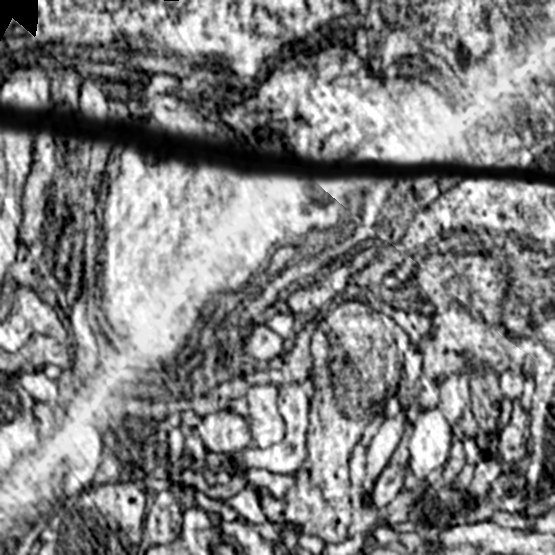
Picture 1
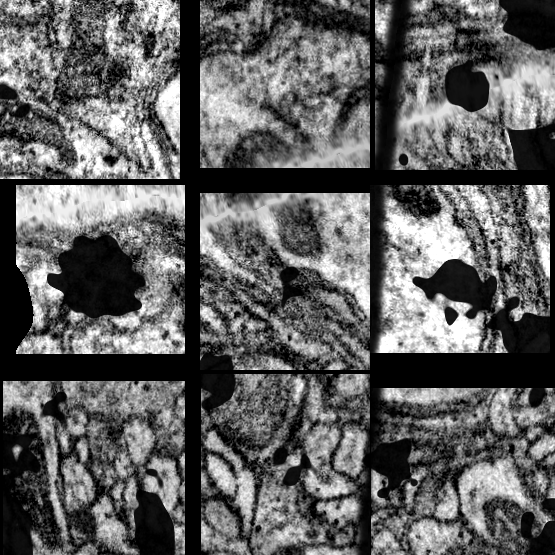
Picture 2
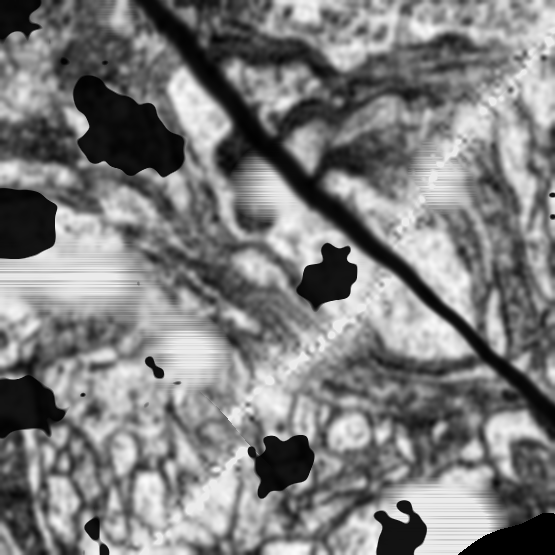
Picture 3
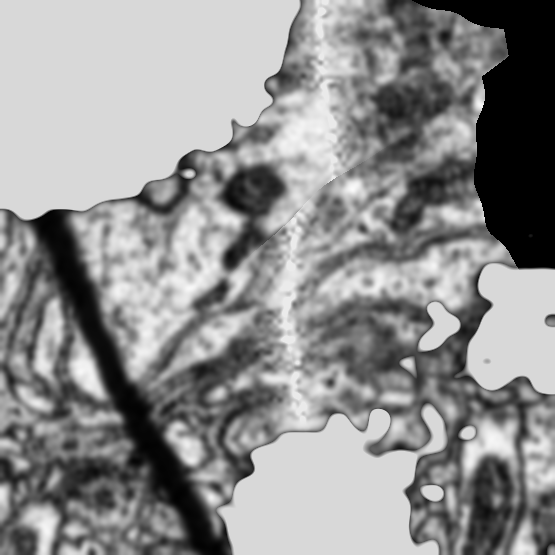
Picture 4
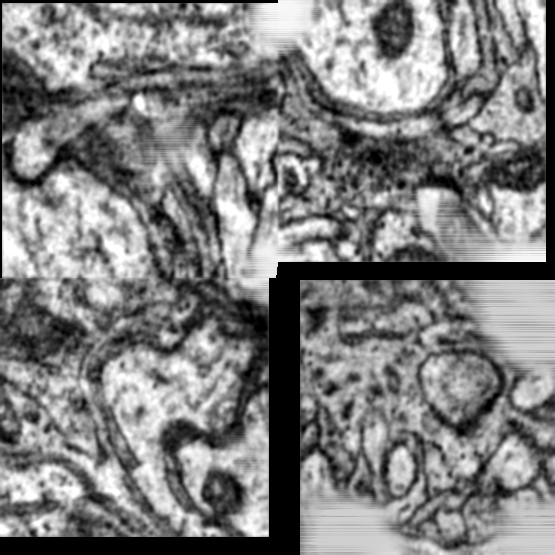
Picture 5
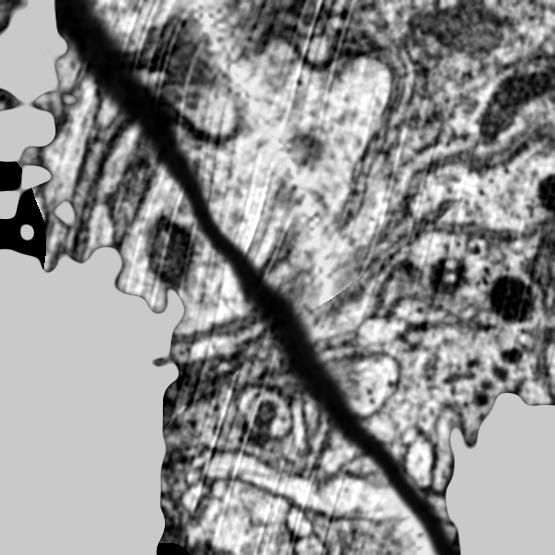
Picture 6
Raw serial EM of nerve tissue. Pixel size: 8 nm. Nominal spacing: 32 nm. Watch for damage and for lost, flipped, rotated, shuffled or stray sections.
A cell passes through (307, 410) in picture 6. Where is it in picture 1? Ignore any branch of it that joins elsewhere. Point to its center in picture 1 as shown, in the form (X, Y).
(266, 428)

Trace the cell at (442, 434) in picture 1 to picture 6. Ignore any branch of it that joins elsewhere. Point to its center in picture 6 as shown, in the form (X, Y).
(419, 463)

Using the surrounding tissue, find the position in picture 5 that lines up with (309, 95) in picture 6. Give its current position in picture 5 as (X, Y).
(176, 388)

